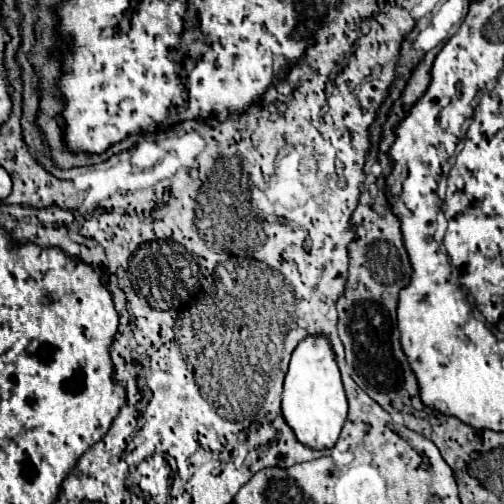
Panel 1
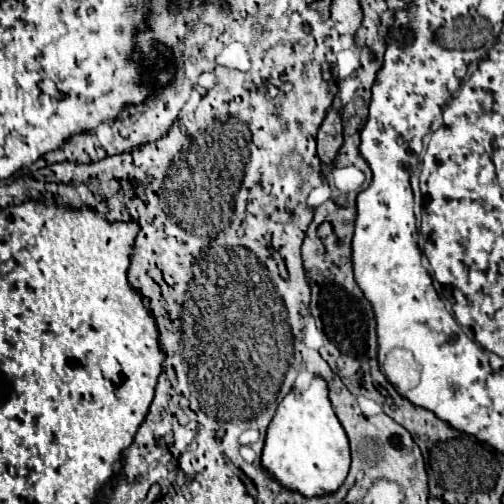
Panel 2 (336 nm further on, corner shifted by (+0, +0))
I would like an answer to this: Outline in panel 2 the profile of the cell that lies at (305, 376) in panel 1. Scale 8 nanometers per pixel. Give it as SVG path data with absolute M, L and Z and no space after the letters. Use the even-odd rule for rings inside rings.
M316 376L308 390L292 390L280 402L266 432L260 464L278 484L306 498L334 494L342 486L350 468L350 446L328 400L328 386L322 378Z

